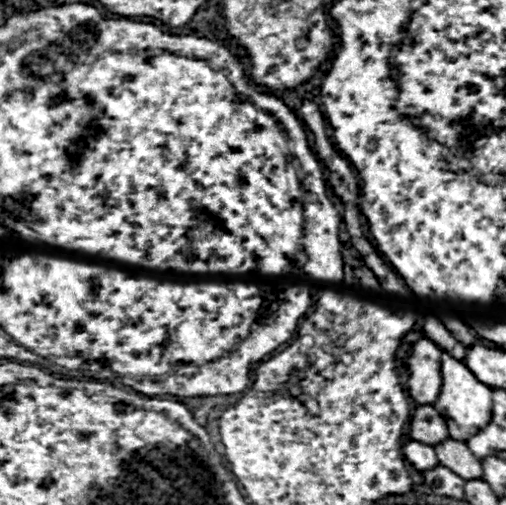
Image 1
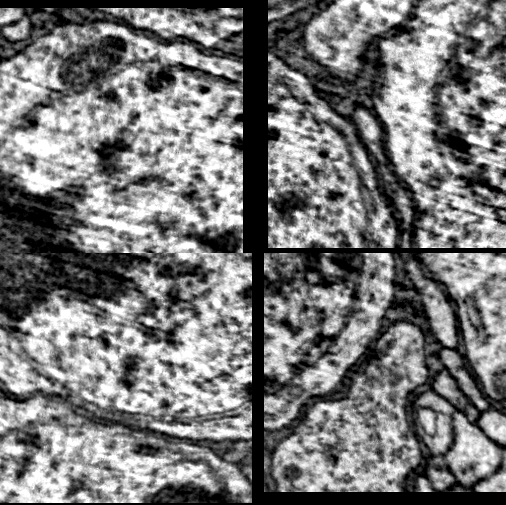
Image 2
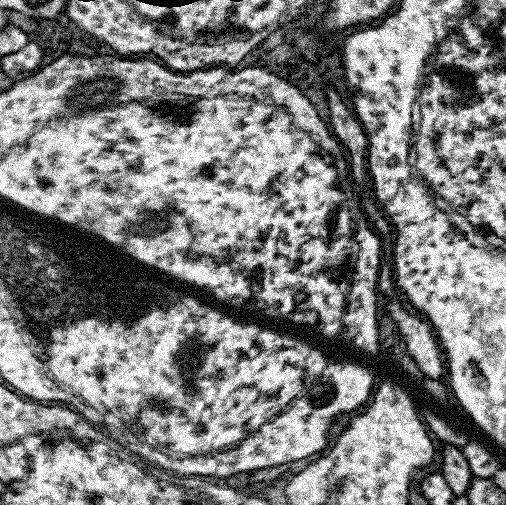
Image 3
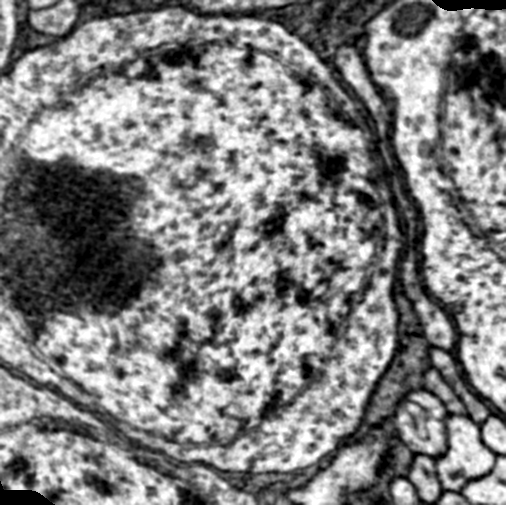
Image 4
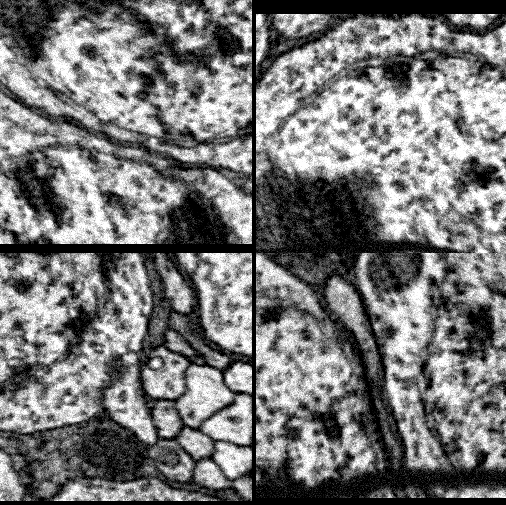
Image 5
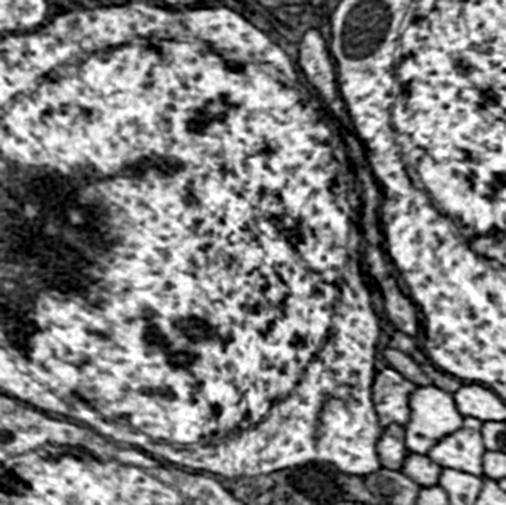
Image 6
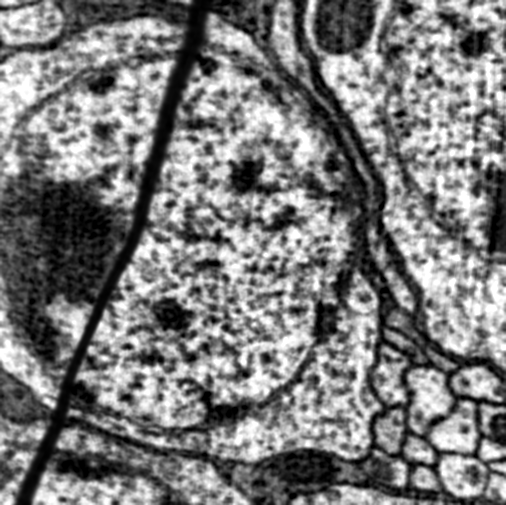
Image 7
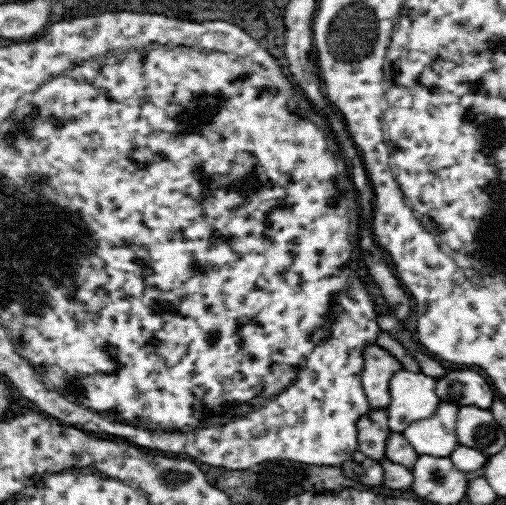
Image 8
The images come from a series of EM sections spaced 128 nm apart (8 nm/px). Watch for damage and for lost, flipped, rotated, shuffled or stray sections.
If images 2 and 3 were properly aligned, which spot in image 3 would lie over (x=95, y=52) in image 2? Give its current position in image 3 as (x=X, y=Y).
(x=103, y=86)

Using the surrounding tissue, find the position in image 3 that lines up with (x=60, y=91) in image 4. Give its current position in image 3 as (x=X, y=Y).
(x=18, y=134)

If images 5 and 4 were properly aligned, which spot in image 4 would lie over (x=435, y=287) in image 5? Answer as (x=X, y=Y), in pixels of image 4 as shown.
(x=442, y=39)

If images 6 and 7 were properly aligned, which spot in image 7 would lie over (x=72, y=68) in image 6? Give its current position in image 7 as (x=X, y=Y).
(x=94, y=81)

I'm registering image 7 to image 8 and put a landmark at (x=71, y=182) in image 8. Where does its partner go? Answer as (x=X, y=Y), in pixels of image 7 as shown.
(x=95, y=191)

